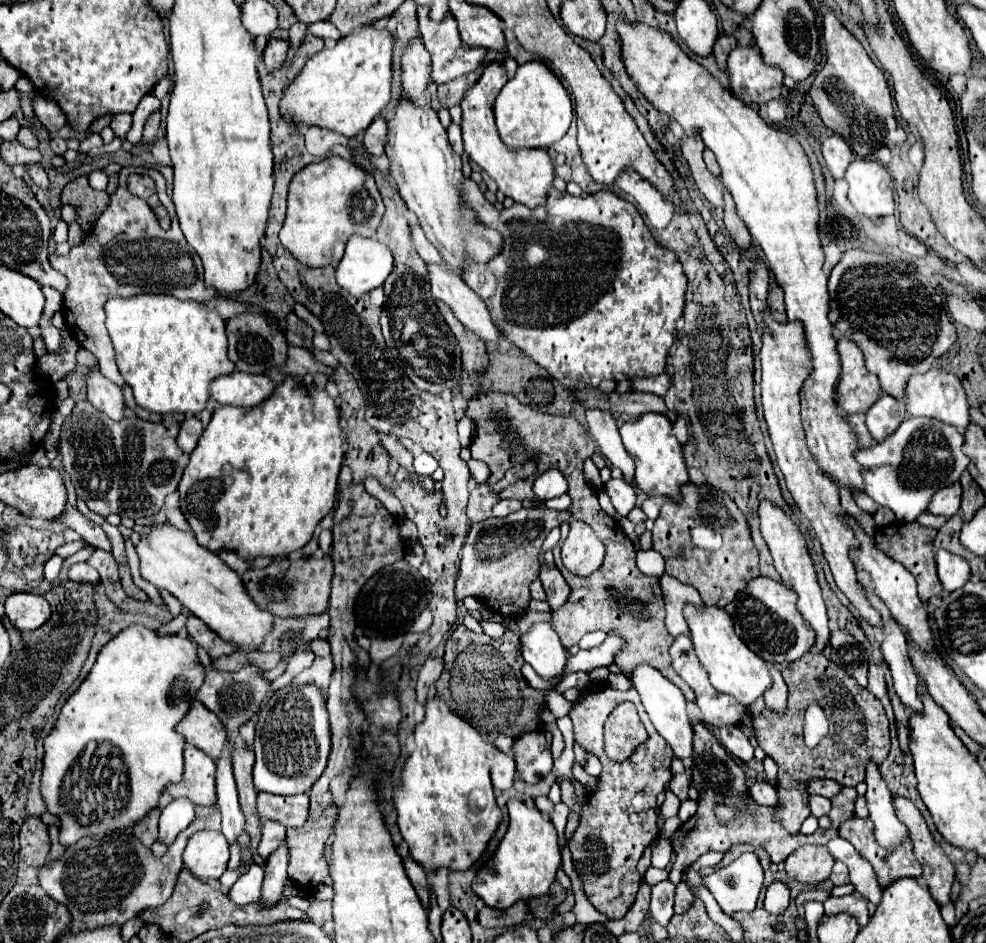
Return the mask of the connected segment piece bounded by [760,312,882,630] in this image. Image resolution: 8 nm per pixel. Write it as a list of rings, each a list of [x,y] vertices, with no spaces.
[[[770,312],[764,314],[764,322],[770,328],[772,334],[764,334],[764,346],[760,352],[762,358],[762,406],[764,406],[764,418],[768,424],[770,440],[774,444],[776,462],[786,478],[788,490],[792,492],[800,512],[810,520],[812,530],[822,542],[824,558],[830,564],[830,570],[834,574],[836,586],[844,592],[844,596],[850,600],[850,604],[860,612],[860,616],[874,628],[882,630],[882,622],[878,618],[878,612],[872,608],[872,604],[866,600],[864,590],[860,582],[856,580],[856,566],[850,560],[850,550],[858,548],[858,540],[852,532],[852,528],[846,524],[850,514],[840,506],[840,492],[832,484],[830,478],[826,478],[814,456],[810,454],[806,446],[804,428],[800,422],[800,388],[802,380],[806,380],[806,374],[810,374],[810,352],[806,352],[806,336],[800,322],[776,322],[772,320]]]

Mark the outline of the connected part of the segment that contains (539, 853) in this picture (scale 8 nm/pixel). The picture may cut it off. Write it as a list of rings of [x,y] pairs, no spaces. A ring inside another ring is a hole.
[[[508,800],[508,812],[510,812],[510,826],[508,826],[508,832],[506,832],[504,840],[500,842],[494,856],[478,870],[478,874],[472,882],[472,890],[486,902],[486,906],[500,908],[500,910],[510,908],[516,900],[522,900],[522,898],[546,896],[550,884],[556,880],[556,872],[562,866],[558,834],[556,834],[554,824],[550,822],[550,818],[540,814],[532,804],[528,806],[526,802],[518,802],[518,800]]]

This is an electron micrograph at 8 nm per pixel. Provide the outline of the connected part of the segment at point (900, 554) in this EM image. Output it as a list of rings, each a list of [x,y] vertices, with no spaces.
[[[894,522],[890,526],[878,528],[874,540],[876,546],[890,556],[892,560],[900,562],[914,578],[918,584],[918,594],[924,602],[928,602],[932,596],[940,596],[942,592],[942,584],[936,576],[936,562],[934,562],[934,550],[932,550],[932,542],[934,542],[936,530],[934,528],[924,528],[918,522],[910,522],[910,524],[902,524],[902,522]]]

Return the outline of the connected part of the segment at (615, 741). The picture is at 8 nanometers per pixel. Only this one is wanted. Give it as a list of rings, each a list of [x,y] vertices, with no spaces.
[[[622,702],[614,708],[604,724],[604,752],[610,760],[622,762],[648,740],[648,732],[642,726],[634,704]]]

